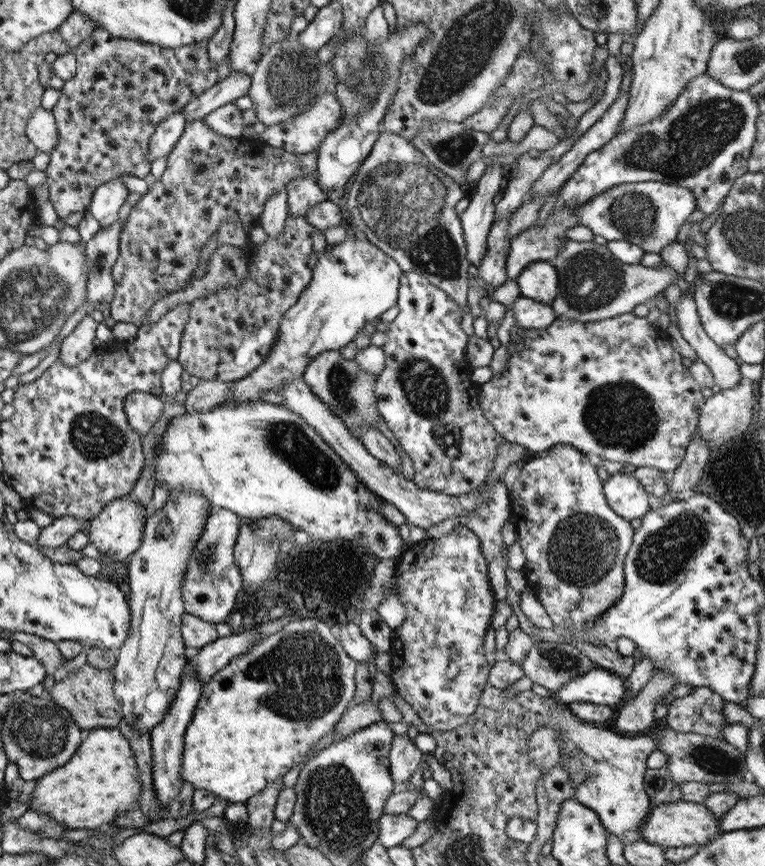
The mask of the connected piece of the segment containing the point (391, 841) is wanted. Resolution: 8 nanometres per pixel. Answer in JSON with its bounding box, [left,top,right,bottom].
[376,814,417,848]

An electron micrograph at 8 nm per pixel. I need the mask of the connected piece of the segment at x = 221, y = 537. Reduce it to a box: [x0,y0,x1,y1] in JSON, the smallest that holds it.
[181,507,242,624]

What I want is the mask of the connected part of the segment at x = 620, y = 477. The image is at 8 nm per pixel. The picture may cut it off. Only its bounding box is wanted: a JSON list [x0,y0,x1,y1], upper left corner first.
[602,472,652,520]

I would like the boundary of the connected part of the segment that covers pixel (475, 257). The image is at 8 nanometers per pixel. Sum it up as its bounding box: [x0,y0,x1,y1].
[458,163,503,267]

